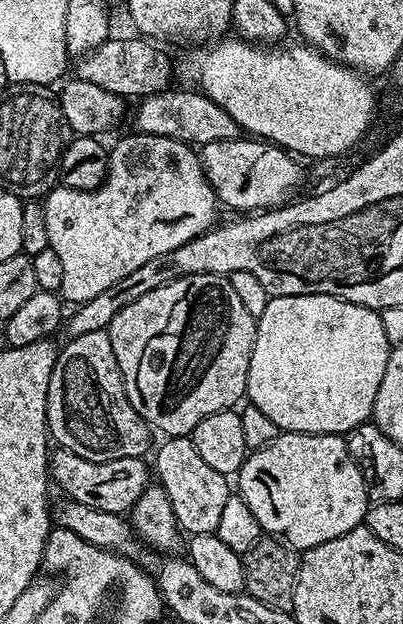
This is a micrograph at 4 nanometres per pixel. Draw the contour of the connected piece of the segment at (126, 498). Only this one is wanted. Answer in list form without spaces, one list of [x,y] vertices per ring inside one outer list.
[[[57,447],[49,454],[49,475],[52,484],[56,488],[58,485],[68,500],[95,507],[99,511],[125,515],[132,510],[133,504],[151,484],[151,469],[145,463],[140,457],[92,461],[75,455],[70,449]]]

